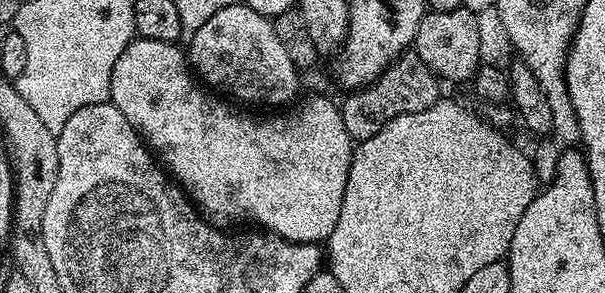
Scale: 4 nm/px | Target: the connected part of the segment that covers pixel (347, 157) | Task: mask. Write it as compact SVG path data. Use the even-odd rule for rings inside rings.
M142 38L132 40L128 48L121 54L121 58L117 58L117 62L113 66L110 103L115 104L117 110L121 110L121 114L125 114L125 118L129 118L131 125L139 131L139 137L143 139L144 144L157 157L158 163L170 173L175 183L183 189L208 224L239 226L242 225L239 224L242 220L252 220L255 223L252 225L273 232L276 236L285 238L293 244L319 244L328 240L333 234L333 226L337 226L337 217L341 214L341 202L345 198L345 182L349 182L349 166L353 151L353 141L349 130L345 130L340 105L336 101L334 104L327 96L311 96L304 104L296 103L290 109L292 112L288 116L271 116L268 120L258 120L255 116L242 116L241 113L234 112L229 105L222 104L218 100L218 98L220 99L218 95L212 94L206 87L201 86L200 81L196 79L189 67L189 60L184 49L182 52L179 47L178 43L170 44L169 42L157 42Z

